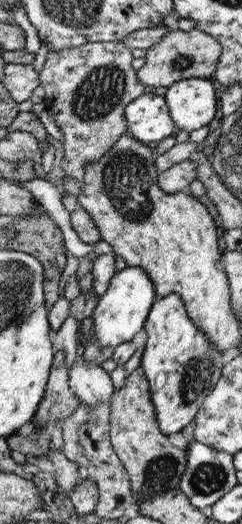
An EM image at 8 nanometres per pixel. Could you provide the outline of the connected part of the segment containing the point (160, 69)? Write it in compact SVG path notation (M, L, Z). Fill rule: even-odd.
M176 28L166 33L155 45L145 49L145 63L136 71L141 85L151 87L167 87L176 81L189 78L211 77L215 71L215 64L221 56L219 42L197 28L185 32Z

